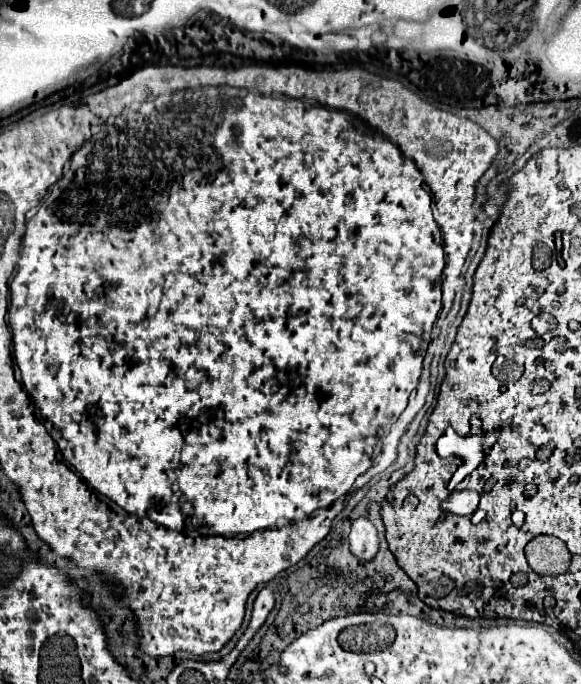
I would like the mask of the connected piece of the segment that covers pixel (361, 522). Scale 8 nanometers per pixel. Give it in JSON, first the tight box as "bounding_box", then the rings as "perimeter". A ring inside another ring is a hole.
{"bounding_box":[350,518,378,560],"perimeter":[[[356,518],[350,530],[350,550],[360,560],[372,560],[378,552],[376,528],[368,518]]]}

